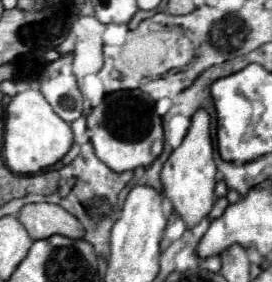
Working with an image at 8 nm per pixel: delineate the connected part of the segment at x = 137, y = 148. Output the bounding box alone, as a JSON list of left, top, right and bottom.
[87,89,163,173]

